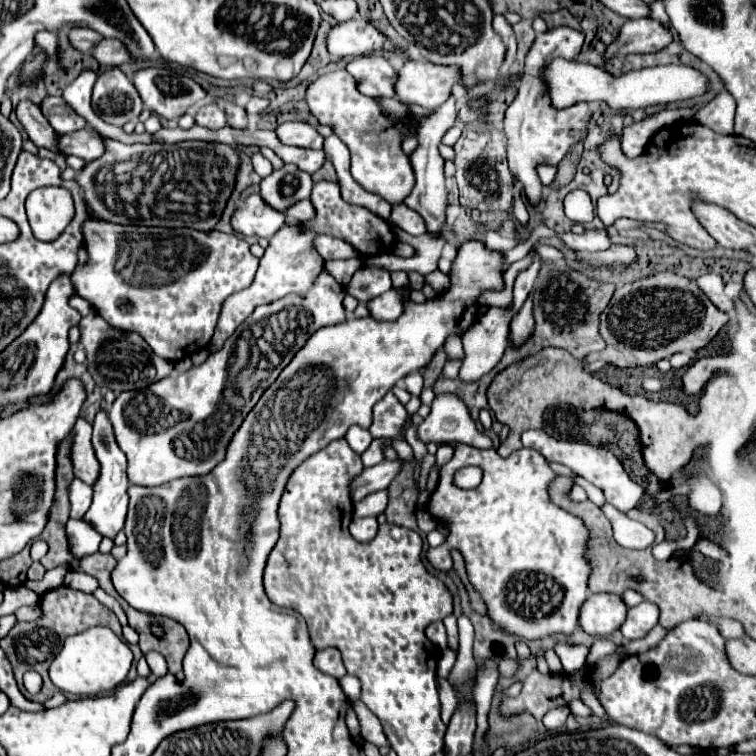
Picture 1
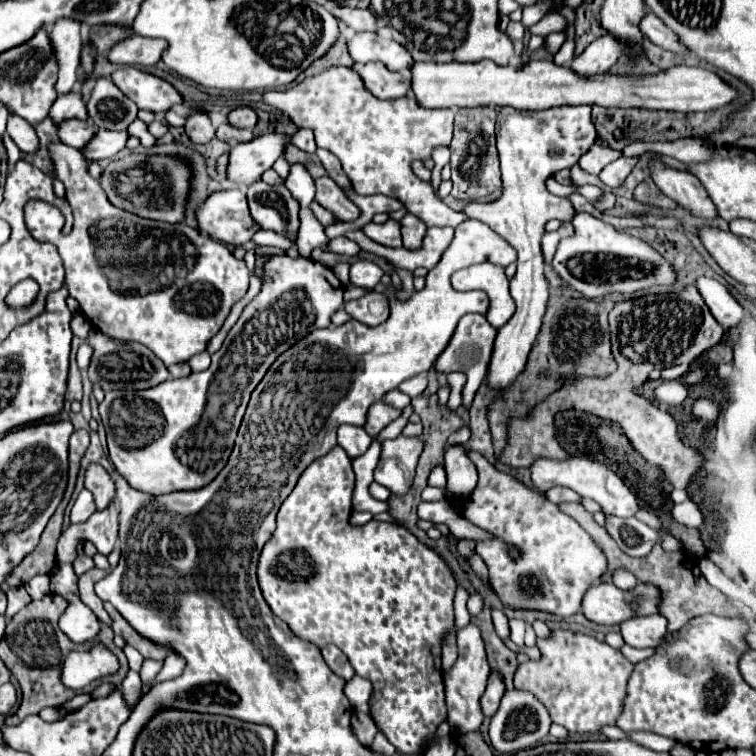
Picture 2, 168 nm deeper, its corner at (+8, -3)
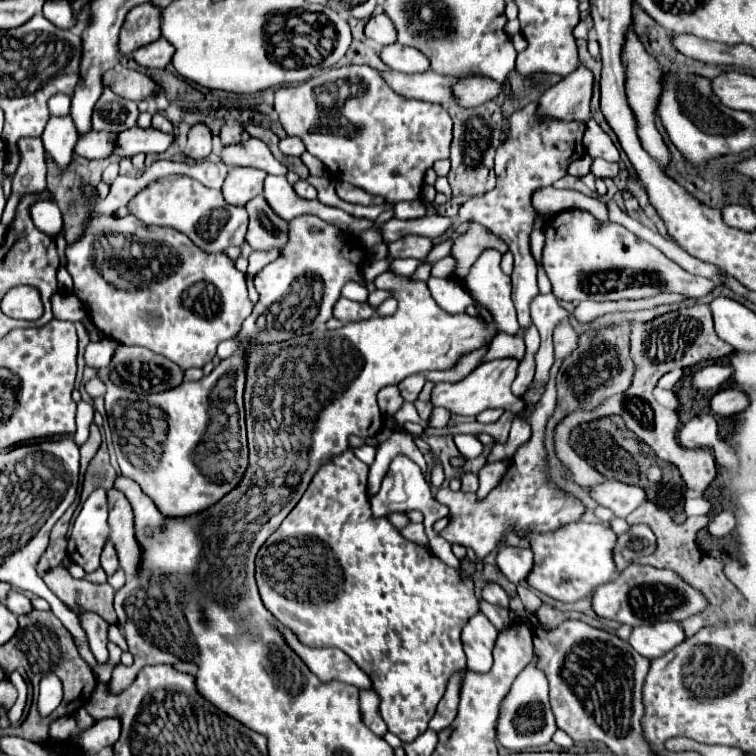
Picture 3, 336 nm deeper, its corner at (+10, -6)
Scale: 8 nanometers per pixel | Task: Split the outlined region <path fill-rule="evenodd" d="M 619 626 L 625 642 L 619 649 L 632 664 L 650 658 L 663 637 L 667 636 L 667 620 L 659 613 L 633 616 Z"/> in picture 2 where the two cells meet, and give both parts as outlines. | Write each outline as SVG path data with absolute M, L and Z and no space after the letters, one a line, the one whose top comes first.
M659 613L633 616L619 626L624 642L633 648L657 648L667 636L667 620Z
M624 644L619 648L623 656L632 664L637 664L638 662L641 662L641 660L645 660L645 658L650 658L652 656L655 648L633 648L628 646L628 644Z

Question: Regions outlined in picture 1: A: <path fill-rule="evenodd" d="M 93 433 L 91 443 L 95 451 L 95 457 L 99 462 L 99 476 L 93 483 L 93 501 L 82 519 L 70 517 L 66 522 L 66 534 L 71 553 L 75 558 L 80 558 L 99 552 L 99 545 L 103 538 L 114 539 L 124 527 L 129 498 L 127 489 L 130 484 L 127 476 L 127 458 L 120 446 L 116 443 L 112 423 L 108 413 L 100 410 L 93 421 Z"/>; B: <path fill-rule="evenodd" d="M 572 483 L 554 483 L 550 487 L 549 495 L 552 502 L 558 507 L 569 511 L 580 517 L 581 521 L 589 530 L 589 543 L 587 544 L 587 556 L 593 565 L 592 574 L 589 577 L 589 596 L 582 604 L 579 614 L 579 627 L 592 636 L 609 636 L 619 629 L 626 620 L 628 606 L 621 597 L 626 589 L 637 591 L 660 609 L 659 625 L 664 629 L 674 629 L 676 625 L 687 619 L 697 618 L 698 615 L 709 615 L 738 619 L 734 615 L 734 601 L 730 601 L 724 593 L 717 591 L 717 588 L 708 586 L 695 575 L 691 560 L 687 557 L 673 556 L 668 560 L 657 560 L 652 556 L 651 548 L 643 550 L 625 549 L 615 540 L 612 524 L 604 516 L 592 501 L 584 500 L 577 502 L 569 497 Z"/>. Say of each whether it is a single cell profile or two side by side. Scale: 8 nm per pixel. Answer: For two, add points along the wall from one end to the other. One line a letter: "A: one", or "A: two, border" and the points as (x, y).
A: two, border (82, 519), (91, 524), (104, 537)
B: two, border (590, 593), (613, 592), (621, 595)

